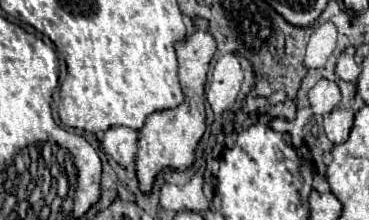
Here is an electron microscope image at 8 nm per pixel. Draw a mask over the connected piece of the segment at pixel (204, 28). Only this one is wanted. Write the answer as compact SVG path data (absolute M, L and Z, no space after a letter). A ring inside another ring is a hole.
M196 18L192 20L192 32L184 38L174 42L178 64L180 64L180 86L184 92L184 102L176 108L154 112L146 118L140 140L138 140L138 154L136 154L136 174L140 180L140 190L150 192L154 176L162 168L176 168L184 170L194 162L194 150L198 140L206 130L206 114L204 114L204 86L206 86L206 72L210 68L210 60L216 52L216 40L210 32L210 22Z

